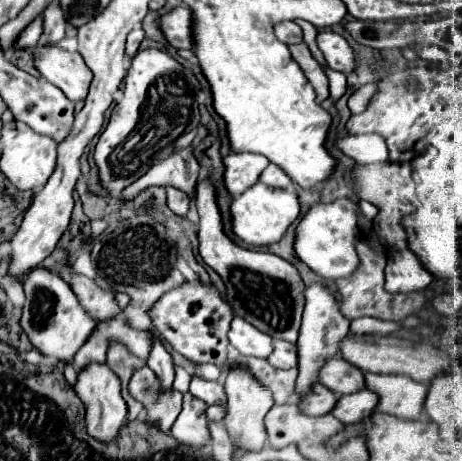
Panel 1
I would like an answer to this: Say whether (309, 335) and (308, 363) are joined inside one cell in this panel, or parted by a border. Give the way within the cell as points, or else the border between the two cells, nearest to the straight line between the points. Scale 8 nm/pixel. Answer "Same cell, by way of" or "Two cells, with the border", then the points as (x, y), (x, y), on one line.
Same cell, by way of (308, 349)

